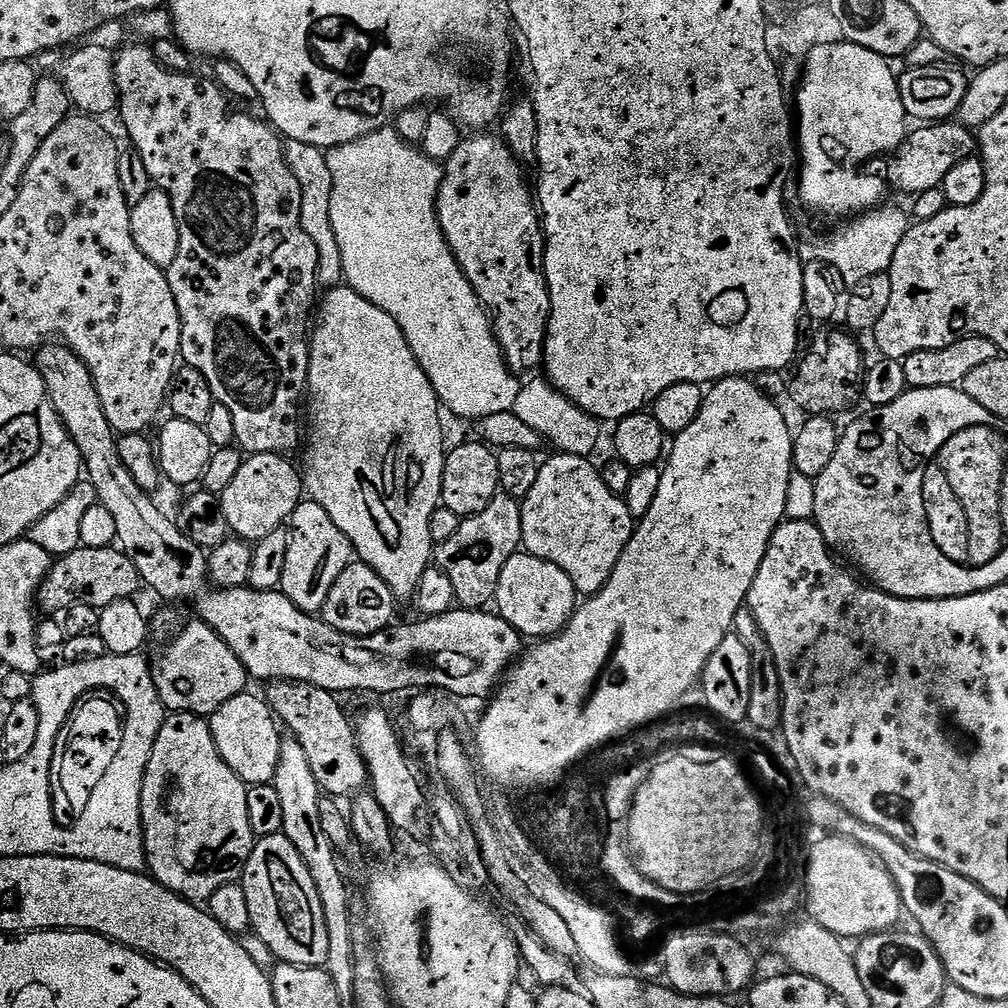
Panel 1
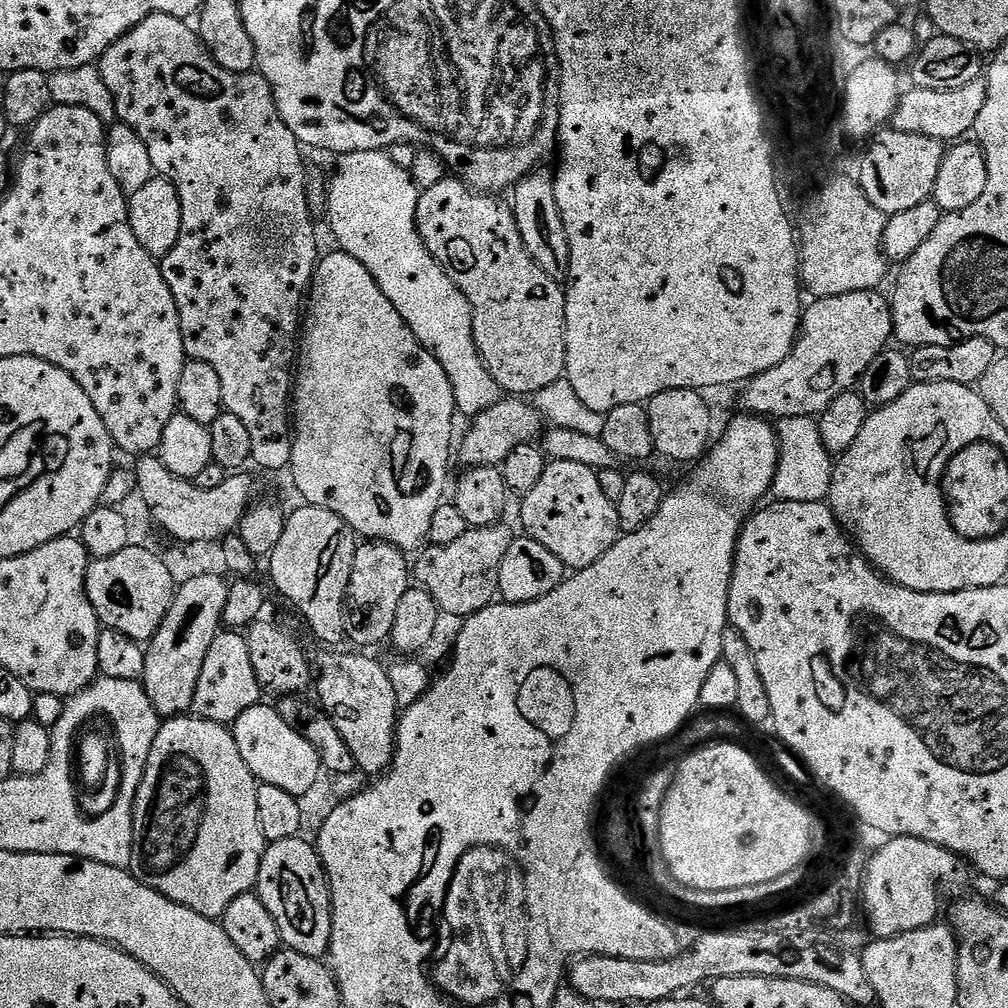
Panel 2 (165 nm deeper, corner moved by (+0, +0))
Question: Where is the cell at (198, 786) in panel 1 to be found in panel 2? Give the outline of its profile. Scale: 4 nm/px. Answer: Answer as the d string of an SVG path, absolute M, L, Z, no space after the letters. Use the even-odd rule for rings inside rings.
M195 714L165 719L158 730L158 738L154 738L154 746L150 746L150 758L146 762L146 770L142 774L142 782L138 786L136 801L132 807L132 875L137 876L146 886L158 890L166 898L194 910L194 914L202 914L206 918L219 921L226 906L230 906L234 898L255 889L265 847L262 822L258 822L258 781L250 766L246 766L242 753L238 751L238 742L234 742L231 731L223 724L204 720Z

